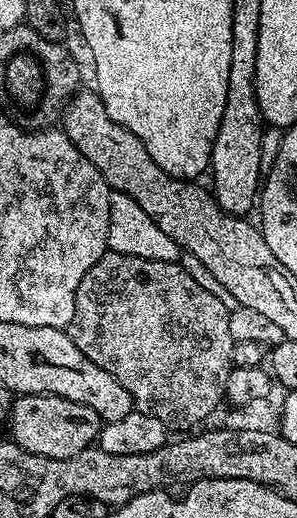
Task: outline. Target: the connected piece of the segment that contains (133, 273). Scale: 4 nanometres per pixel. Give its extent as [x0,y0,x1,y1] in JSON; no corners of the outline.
[68,252,235,428]

